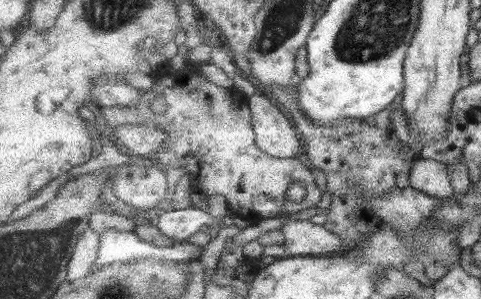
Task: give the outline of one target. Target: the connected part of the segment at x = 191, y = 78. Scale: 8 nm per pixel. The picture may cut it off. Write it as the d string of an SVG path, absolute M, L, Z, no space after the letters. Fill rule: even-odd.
M159 61L154 64L151 72L153 87L140 90L138 103L123 108L101 107L102 117L106 120L107 126L116 129L123 124L152 124L159 127L166 136L166 142L162 148L156 151L151 159L162 168L179 167L184 169L190 187L198 193L208 195L222 195L226 198L229 213L241 223L251 221L266 220L271 217L294 216L303 209L317 208L319 199L323 197L323 190L315 185L315 177L311 170L307 169L298 158L276 158L265 153L256 141L256 133L252 124L252 112L250 100L241 94L236 88L223 87L210 82L201 71L201 64L188 64L183 70L170 68L168 64ZM156 95L164 95L168 103L165 114L156 115L150 109L150 103ZM293 183L303 183L306 187L304 199L299 202L288 202L283 193L293 185Z

